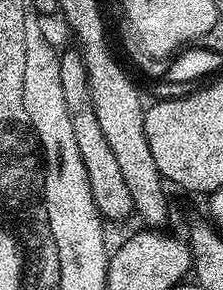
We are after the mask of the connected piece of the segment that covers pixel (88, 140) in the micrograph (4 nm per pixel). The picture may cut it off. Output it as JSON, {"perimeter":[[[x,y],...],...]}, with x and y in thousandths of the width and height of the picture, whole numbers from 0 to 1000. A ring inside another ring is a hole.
{"perimeter":[[[345,169],[274,179],[269,297],[287,307],[287,362],[305,362],[305,403],[323,417],[323,459],[341,459],[341,514],[359,514],[359,555],[395,597],[395,638],[444,741],[462,759],[587,752],[601,724],[592,666],[538,600],[538,566],[502,531],[502,510],[448,448],[448,417],[413,376],[413,307],[395,300],[395,252],[368,207],[368,183]]]}

